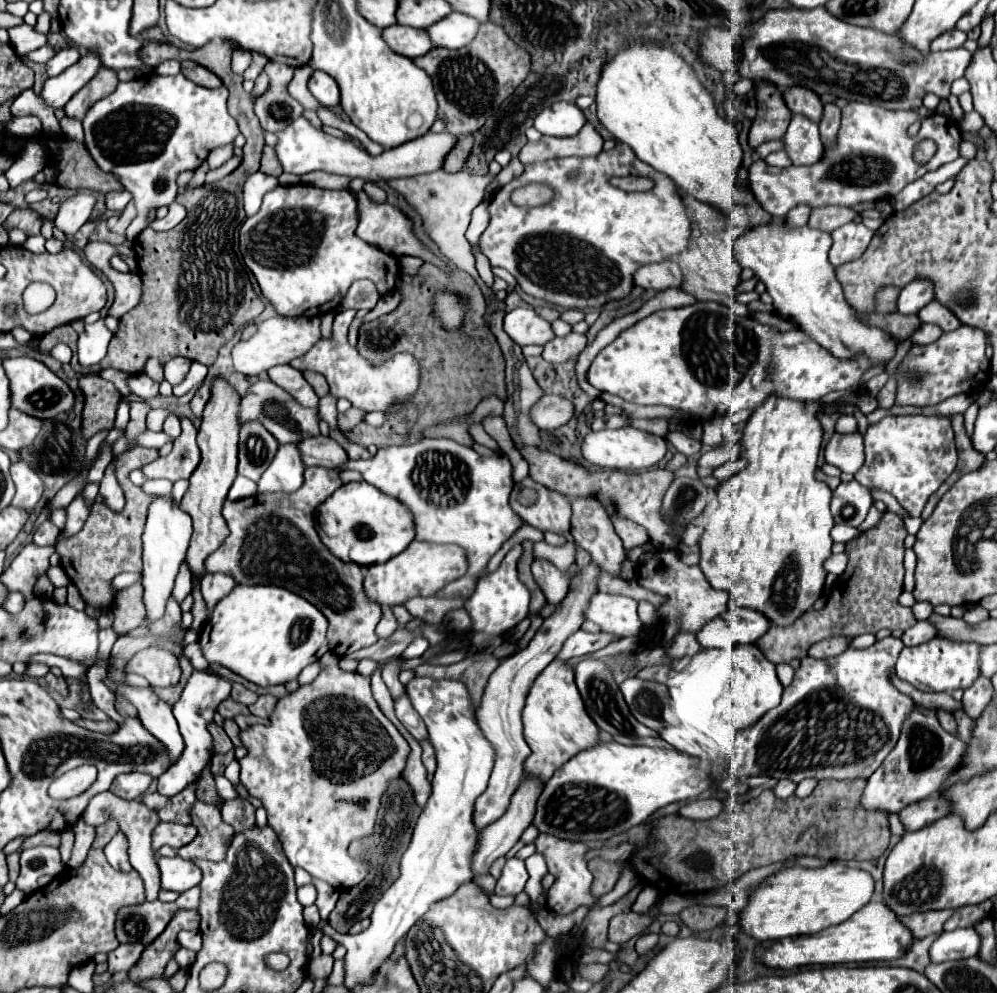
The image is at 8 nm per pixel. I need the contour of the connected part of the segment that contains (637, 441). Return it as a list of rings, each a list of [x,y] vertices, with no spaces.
[[[625,426],[619,430],[599,430],[589,432],[583,438],[581,444],[581,456],[595,466],[601,468],[617,468],[617,470],[645,470],[655,466],[659,460],[663,460],[667,452],[667,444],[661,436],[653,436],[649,432],[637,430],[633,426]]]

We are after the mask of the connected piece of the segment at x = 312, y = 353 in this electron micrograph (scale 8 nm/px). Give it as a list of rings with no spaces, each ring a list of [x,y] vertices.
[[[343,310],[335,316],[333,322],[333,338],[325,340],[321,338],[315,348],[311,348],[301,358],[295,358],[291,362],[293,368],[305,372],[313,370],[327,378],[327,384],[331,388],[331,394],[335,398],[345,398],[351,402],[353,408],[359,408],[363,412],[385,412],[391,410],[393,404],[399,404],[407,396],[411,396],[419,386],[419,362],[411,354],[395,354],[387,364],[375,366],[369,360],[365,360],[353,346],[347,342],[349,326],[355,318],[355,310]]]

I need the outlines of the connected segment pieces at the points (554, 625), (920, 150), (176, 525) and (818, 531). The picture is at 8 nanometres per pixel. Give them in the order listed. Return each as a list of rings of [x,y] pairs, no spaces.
[[[591,560],[581,570],[579,576],[571,578],[567,596],[557,606],[557,610],[547,620],[543,620],[541,628],[529,642],[529,646],[523,648],[521,652],[517,652],[515,656],[507,658],[505,662],[501,662],[485,686],[483,702],[477,708],[475,716],[477,716],[477,724],[481,726],[481,732],[485,734],[485,738],[491,742],[491,746],[495,750],[495,764],[493,764],[493,770],[489,776],[487,790],[475,802],[473,818],[475,818],[475,826],[479,830],[483,830],[485,826],[489,826],[491,822],[495,822],[497,818],[501,818],[505,814],[513,792],[517,790],[519,782],[525,776],[523,762],[529,756],[529,746],[523,738],[521,710],[523,710],[527,692],[529,692],[533,680],[537,678],[537,674],[541,674],[541,670],[545,670],[547,664],[551,664],[557,658],[557,650],[561,650],[561,646],[565,644],[565,638],[569,638],[569,634],[575,634],[581,628],[581,624],[585,622],[585,606],[589,606],[589,598],[593,598],[593,594],[599,592],[597,590],[599,576],[601,576],[601,568],[597,566],[597,562]]]
[[[925,140],[925,142],[919,142],[917,150],[913,150],[913,152],[915,152],[915,156],[913,156],[915,162],[929,162],[929,158],[937,152],[937,144]]]
[[[159,496],[151,506],[149,506],[149,518],[145,524],[145,534],[143,534],[143,604],[147,610],[147,622],[157,622],[165,614],[167,600],[173,590],[175,576],[179,572],[181,562],[185,560],[185,552],[189,546],[191,538],[191,518],[179,506],[171,502],[169,496]]]
[[[769,396],[759,408],[755,408],[755,412],[751,414],[747,426],[745,426],[745,432],[743,432],[743,438],[741,438],[741,444],[745,448],[743,456],[749,460],[749,466],[737,474],[733,474],[727,482],[723,482],[719,486],[719,508],[717,512],[709,518],[709,524],[705,526],[705,532],[701,534],[699,538],[699,566],[705,574],[705,578],[709,580],[709,584],[713,588],[719,588],[719,590],[725,590],[731,600],[737,604],[737,606],[743,606],[743,608],[753,608],[757,612],[761,612],[773,626],[791,626],[801,614],[805,614],[805,610],[811,610],[813,604],[817,602],[817,598],[821,596],[823,592],[823,584],[825,584],[825,568],[823,568],[823,562],[831,556],[831,546],[833,546],[833,540],[829,536],[831,528],[833,528],[833,516],[831,516],[831,510],[829,510],[829,500],[831,500],[831,490],[825,482],[817,482],[815,480],[815,470],[817,470],[817,456],[819,456],[819,450],[821,450],[821,440],[823,440],[823,430],[821,430],[821,424],[817,422],[815,418],[815,412],[819,410],[819,404],[817,402],[797,402],[797,400],[789,400],[789,398],[777,398],[777,396]]]

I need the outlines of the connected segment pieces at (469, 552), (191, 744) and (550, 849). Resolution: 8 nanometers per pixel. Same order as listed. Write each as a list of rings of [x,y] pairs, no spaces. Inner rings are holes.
[[[423,438],[409,446],[379,448],[375,458],[349,460],[345,468],[361,472],[365,482],[409,506],[415,518],[415,540],[457,544],[465,550],[467,572],[445,586],[439,592],[441,598],[471,596],[475,580],[485,570],[491,556],[511,538],[511,532],[521,526],[521,518],[509,506],[513,480],[511,462],[505,454],[485,458],[473,448],[447,438]]]
[[[195,670],[191,674],[179,702],[173,704],[173,714],[177,718],[177,724],[179,724],[179,730],[181,730],[181,736],[185,742],[185,750],[181,752],[181,758],[177,758],[177,762],[165,774],[161,774],[157,778],[157,790],[163,796],[171,798],[171,796],[183,792],[189,784],[193,784],[201,776],[203,768],[213,758],[213,738],[211,738],[207,726],[211,724],[213,712],[217,710],[219,702],[225,700],[225,696],[229,696],[229,692],[231,692],[231,684],[217,674],[203,672],[203,670]]]
[[[539,834],[533,840],[533,844],[537,846],[537,852],[545,856],[547,868],[555,876],[553,886],[547,890],[547,908],[551,912],[565,916],[565,914],[575,912],[579,906],[585,906],[585,908],[597,906],[597,898],[591,896],[591,892],[589,892],[593,876],[587,870],[587,858],[585,858],[585,854],[589,852],[587,844],[583,844],[583,842],[569,842],[569,840],[551,836],[551,834]]]

